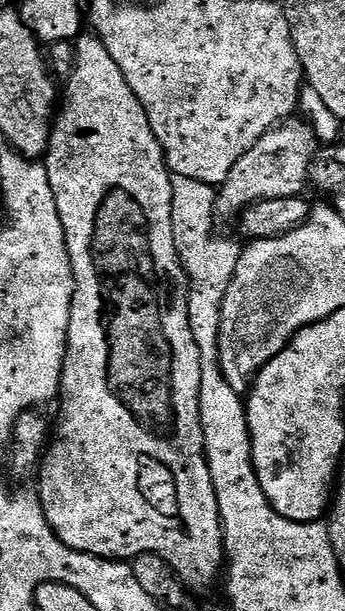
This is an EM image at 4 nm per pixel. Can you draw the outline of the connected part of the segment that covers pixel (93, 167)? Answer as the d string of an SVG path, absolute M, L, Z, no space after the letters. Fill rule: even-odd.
M85 33L76 40L75 46L77 63L73 67L72 77L64 84L63 106L53 125L49 150L43 156L73 265L73 308L69 322L69 347L65 350L65 368L61 374L59 392L61 420L55 423L55 438L44 452L39 467L41 508L59 541L71 549L114 561L132 561L139 555L158 555L172 565L186 588L209 587L216 581L220 571L222 574L227 559L225 529L221 525L221 509L211 469L205 460L205 433L201 424L201 354L189 316L189 274L181 264L181 254L175 247L171 197L173 175L165 164L165 150L151 129L151 121L139 97L135 97L127 77L123 77L123 69L119 69L115 57L111 57L103 41L92 33Z

